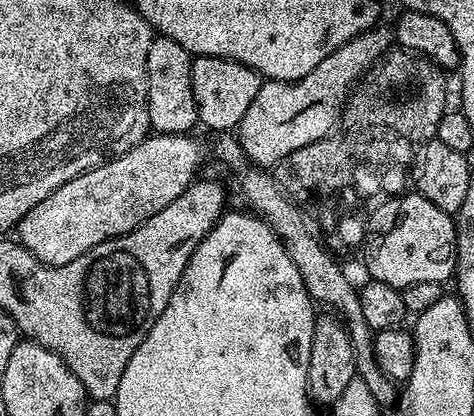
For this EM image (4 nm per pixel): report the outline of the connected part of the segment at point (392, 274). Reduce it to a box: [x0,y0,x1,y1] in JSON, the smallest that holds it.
[361,194,456,290]

